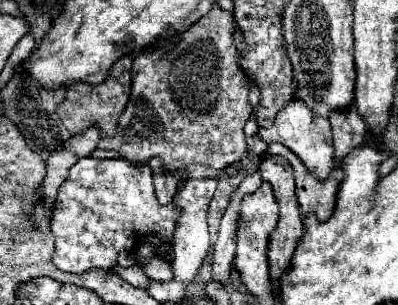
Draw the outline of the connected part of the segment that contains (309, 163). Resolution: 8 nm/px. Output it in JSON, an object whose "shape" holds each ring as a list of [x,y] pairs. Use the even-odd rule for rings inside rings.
{"shape":[[[293,98],[285,110],[281,110],[275,118],[275,122],[269,128],[259,128],[257,136],[271,144],[271,142],[279,142],[283,146],[287,146],[307,168],[309,174],[313,174],[317,180],[327,180],[329,174],[335,168],[335,158],[333,158],[333,140],[331,140],[331,124],[325,118],[315,116],[303,100]]]}

